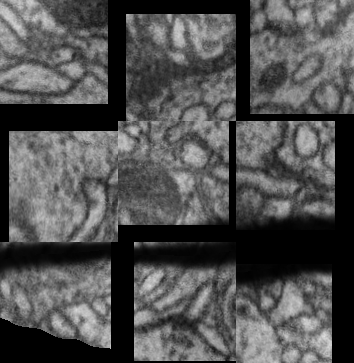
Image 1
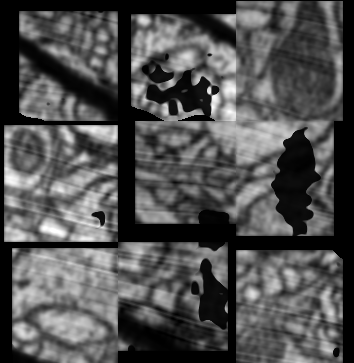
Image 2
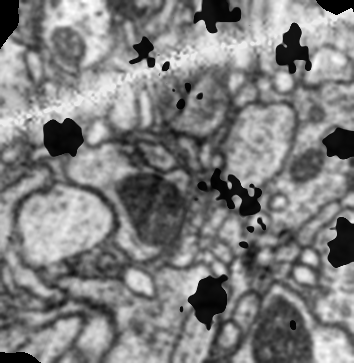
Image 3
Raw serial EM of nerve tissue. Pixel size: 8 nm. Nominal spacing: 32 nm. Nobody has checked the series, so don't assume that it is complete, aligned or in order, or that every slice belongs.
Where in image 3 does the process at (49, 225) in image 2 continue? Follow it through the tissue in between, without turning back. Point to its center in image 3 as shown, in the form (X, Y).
(97, 131)

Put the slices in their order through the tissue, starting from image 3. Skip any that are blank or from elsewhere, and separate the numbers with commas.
3, 1, 2

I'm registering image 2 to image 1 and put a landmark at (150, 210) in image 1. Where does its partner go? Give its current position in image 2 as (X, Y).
(305, 54)

